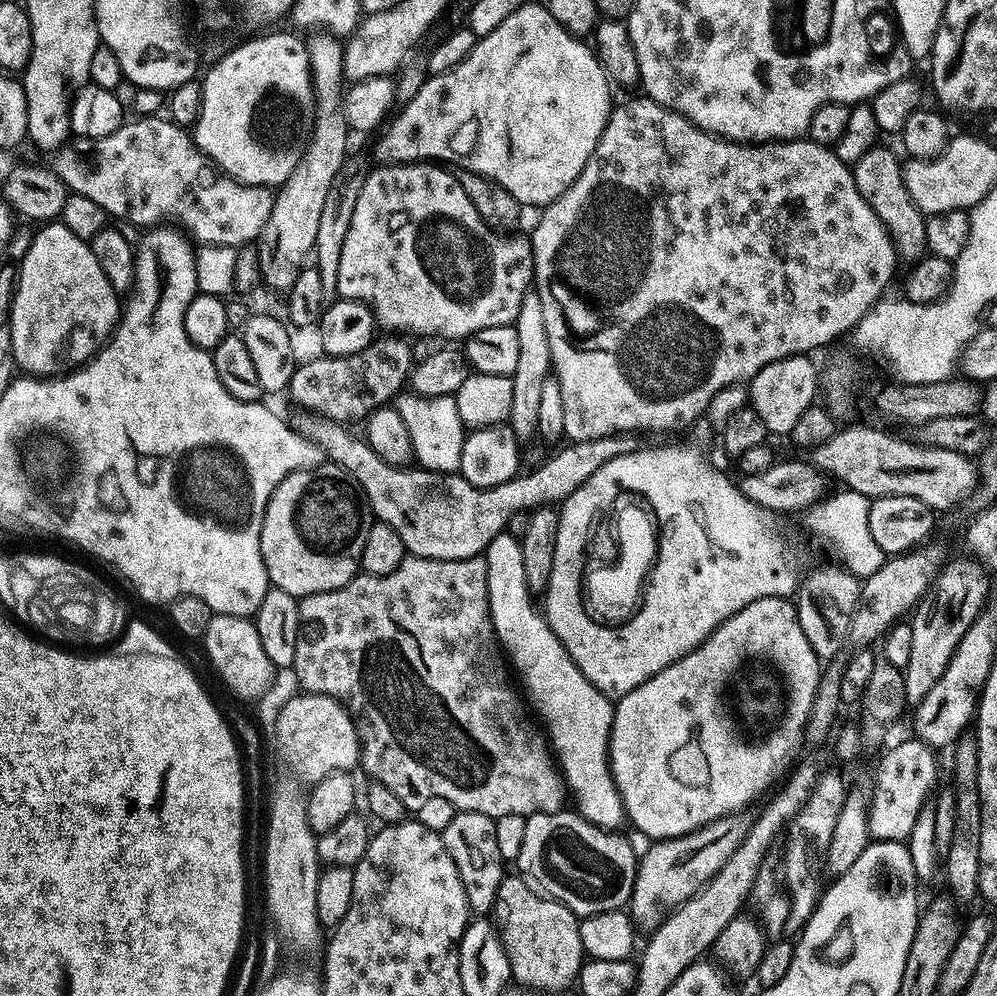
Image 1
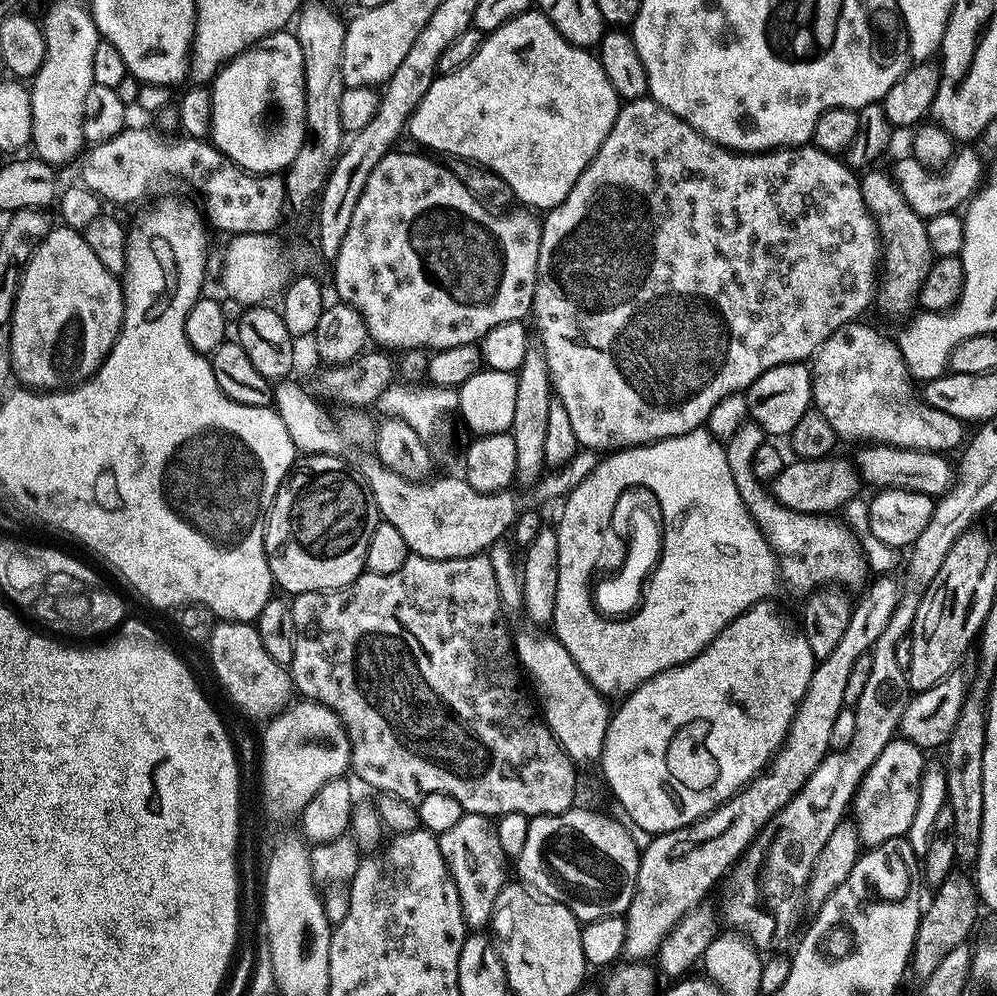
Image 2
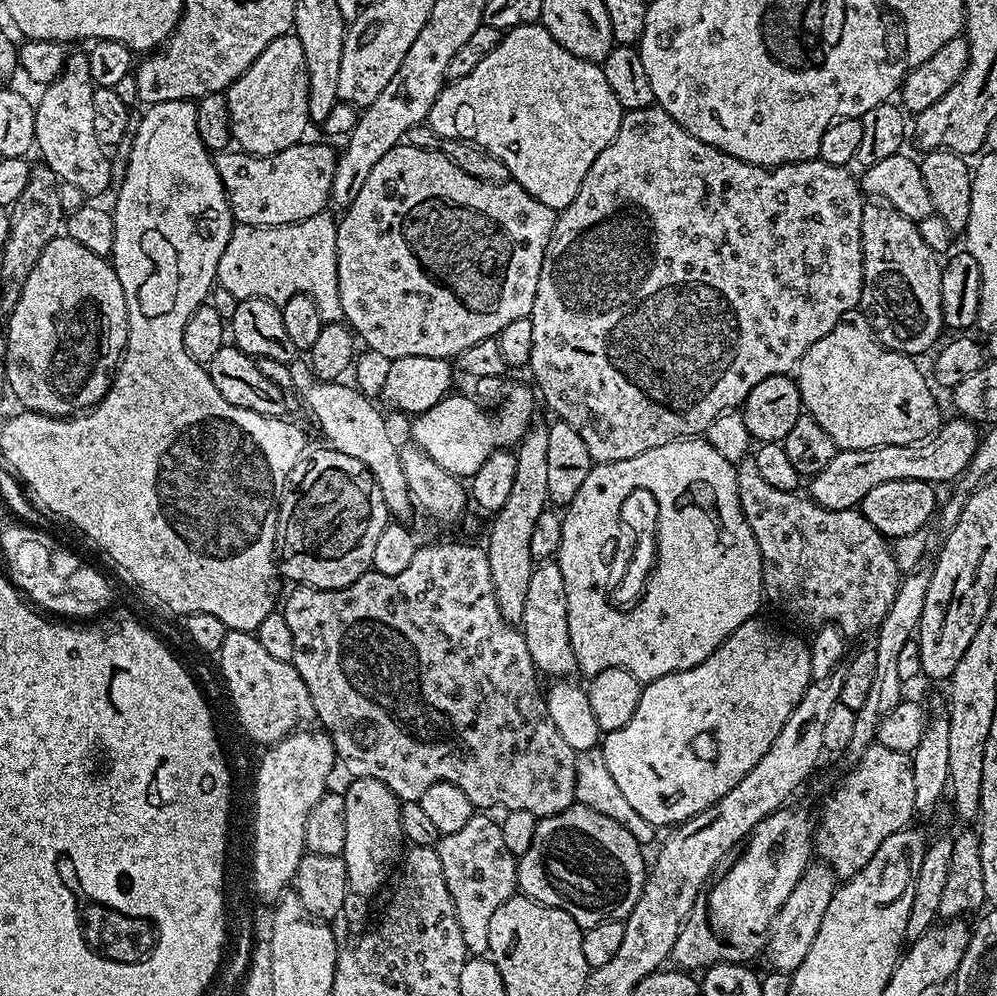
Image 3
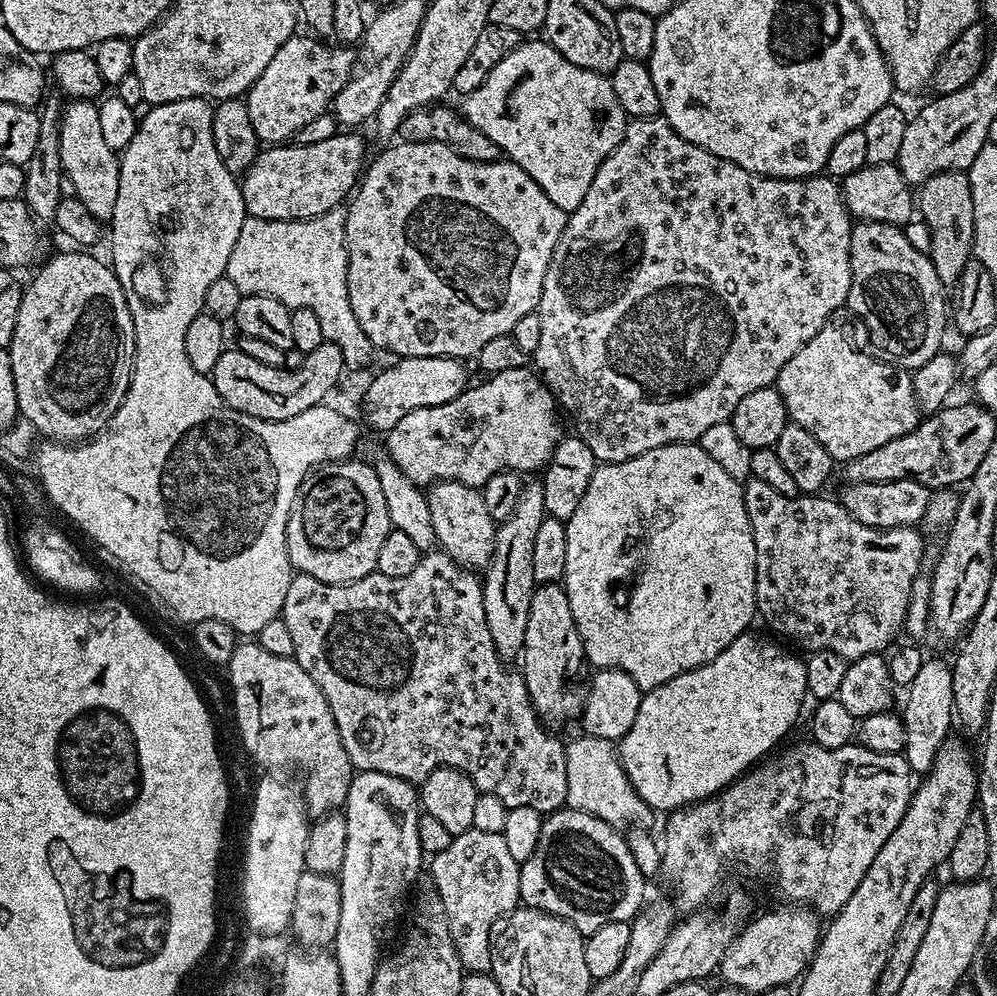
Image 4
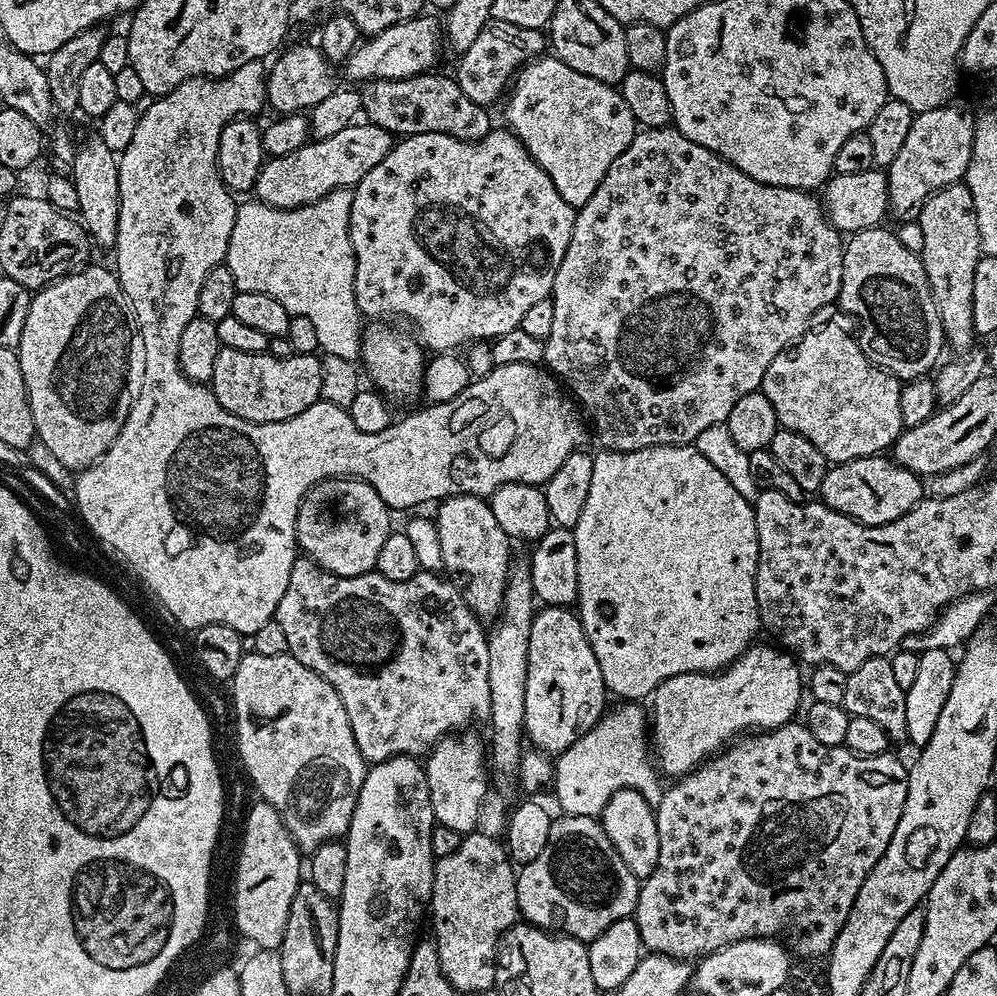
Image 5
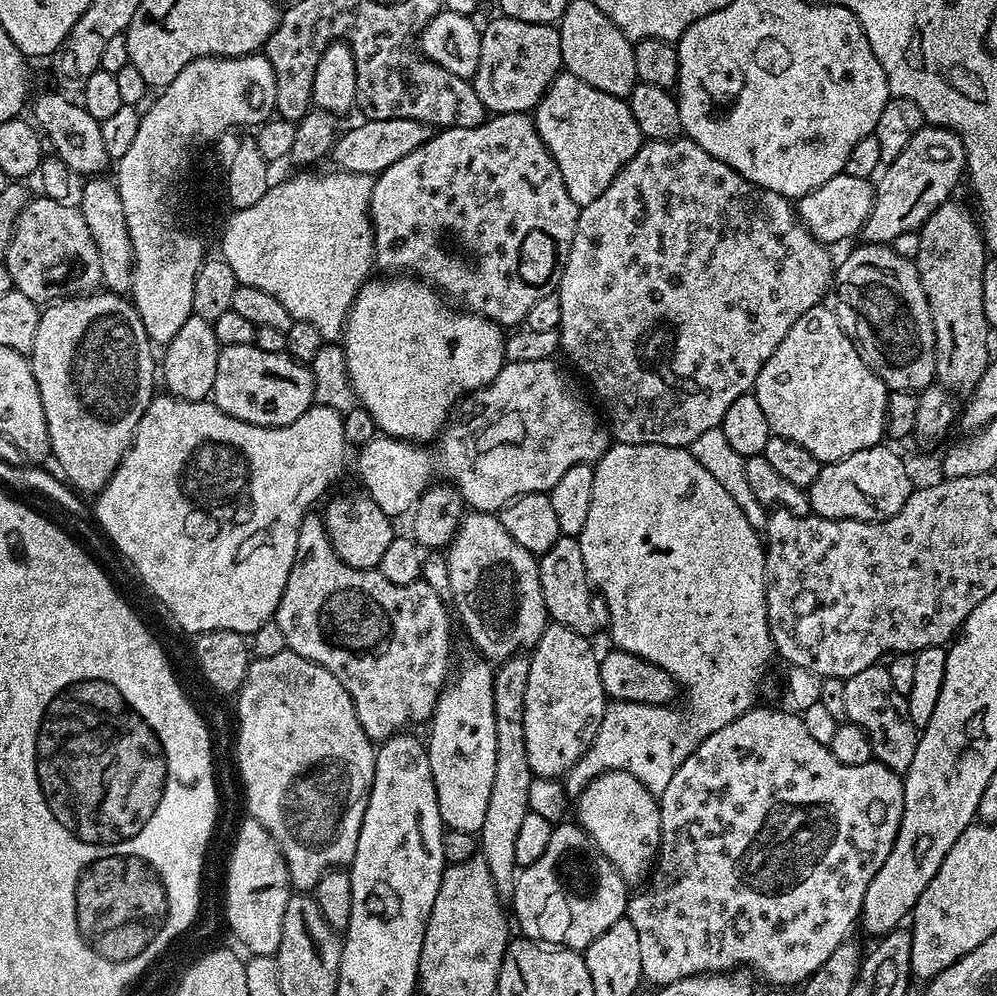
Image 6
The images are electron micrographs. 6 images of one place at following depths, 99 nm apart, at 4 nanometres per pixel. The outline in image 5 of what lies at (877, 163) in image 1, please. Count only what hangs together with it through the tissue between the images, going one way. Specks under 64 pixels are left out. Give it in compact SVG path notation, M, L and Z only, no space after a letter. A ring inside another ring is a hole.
M881 226L853 232L847 237L844 244L842 286L838 297L838 308L849 312L854 319L860 320L858 339L868 361L901 382L928 376L941 359L940 351L945 351L946 341L942 322L938 318L938 310L930 294L926 270L922 266L919 255L906 250L891 227L888 229L888 226Z

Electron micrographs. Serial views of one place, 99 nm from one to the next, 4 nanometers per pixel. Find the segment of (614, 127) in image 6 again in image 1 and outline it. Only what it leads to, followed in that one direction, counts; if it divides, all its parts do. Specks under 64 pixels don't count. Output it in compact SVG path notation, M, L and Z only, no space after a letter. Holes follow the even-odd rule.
M526 2L521 8L514 10L514 14L510 14L510 18L506 18L506 22L502 22L502 26L498 26L498 30L479 37L474 50L470 50L470 54L458 66L454 66L454 70L443 72L437 76L429 75L418 90L418 94L422 94L422 100L438 100L442 94L448 94L448 100L450 100L450 96L454 96L454 102L456 102L456 98L458 100L462 98L464 100L462 106L466 106L464 110L468 110L468 114L472 114L472 112L478 114L478 118L482 122L482 146L484 148L498 146L498 142L508 136L508 168L490 168L490 172L496 174L496 179L506 178L506 187L504 188L510 190L510 194L514 194L514 198L521 206L528 206L528 204L547 206L557 200L576 181L578 174L582 174L586 162L590 162L590 154L594 154L604 133L604 127L608 124L608 118L612 114L614 99L612 100L612 92L608 89L610 87L609 78L595 51L589 45L587 48L584 43L585 41L581 37L566 31L554 18L554 14L550 14L550 10L546 10L539 2Z

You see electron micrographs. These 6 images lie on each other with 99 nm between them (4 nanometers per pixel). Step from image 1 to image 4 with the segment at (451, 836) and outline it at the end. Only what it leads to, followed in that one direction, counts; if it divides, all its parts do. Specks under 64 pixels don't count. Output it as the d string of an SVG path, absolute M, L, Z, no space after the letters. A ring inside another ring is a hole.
M473 826L462 834L453 836L450 846L442 850L442 854L431 857L432 880L437 894L442 898L442 906L446 906L446 918L450 938L454 942L454 950L460 959L461 968L472 972L491 973L490 930L498 918L512 912L521 903L520 898L520 865L514 860L506 847L506 841L500 830L491 832L488 828Z

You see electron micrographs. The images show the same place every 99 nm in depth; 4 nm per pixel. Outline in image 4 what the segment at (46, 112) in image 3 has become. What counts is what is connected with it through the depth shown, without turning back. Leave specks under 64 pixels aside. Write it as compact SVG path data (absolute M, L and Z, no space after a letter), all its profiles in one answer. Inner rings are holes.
M72 100L63 105L60 114L60 161L71 191L101 222L111 221L114 202L118 202L120 156L106 146L98 123L98 107L91 100Z

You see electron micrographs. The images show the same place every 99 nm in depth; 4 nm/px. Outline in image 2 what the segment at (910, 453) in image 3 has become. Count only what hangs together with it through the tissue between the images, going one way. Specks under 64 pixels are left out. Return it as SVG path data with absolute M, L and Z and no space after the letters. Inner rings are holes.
M829 458L826 460L802 460L793 459L791 462L785 463L784 468L778 474L776 480L771 481L770 491L776 500L782 502L787 508L798 510L799 512L815 512L817 514L832 514L837 510L848 506L852 501L857 499L856 491L862 485L862 476L858 471L857 465L852 464L848 460L836 460L837 458Z

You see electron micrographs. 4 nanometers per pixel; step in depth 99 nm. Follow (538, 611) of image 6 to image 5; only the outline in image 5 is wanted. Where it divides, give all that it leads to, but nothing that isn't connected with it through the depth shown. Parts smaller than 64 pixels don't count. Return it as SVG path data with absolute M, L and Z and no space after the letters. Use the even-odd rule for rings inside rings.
M447 496L437 508L440 509L434 514L434 521L447 579L463 591L464 600L475 616L484 622L495 621L504 605L508 573L514 563L510 537L498 526L492 505L483 496Z

